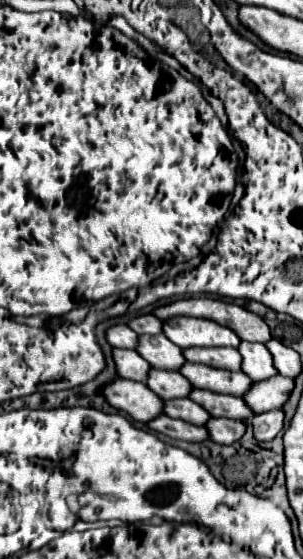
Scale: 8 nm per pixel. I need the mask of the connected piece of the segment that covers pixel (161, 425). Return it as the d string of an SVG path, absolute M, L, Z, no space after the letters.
M159 414L157 418L153 418L151 422L147 422L147 426L155 432L161 432L173 440L187 440L187 442L203 442L207 440L207 430L203 426L195 426L183 420L175 420L169 418L165 414Z

